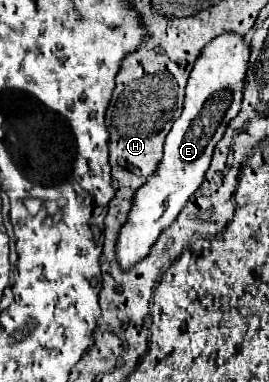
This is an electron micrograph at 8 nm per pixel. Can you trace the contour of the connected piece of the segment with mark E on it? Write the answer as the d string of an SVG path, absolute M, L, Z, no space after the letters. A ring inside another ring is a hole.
M224 33L210 41L204 47L202 55L196 59L186 85L184 111L174 121L166 137L164 157L156 165L154 173L146 179L146 183L134 191L128 219L116 237L116 261L122 271L130 271L150 253L160 233L174 223L176 215L184 209L190 195L194 195L194 191L204 181L204 173L210 167L216 143L224 135L228 121L234 119L240 109L248 55L250 47L242 37Z

